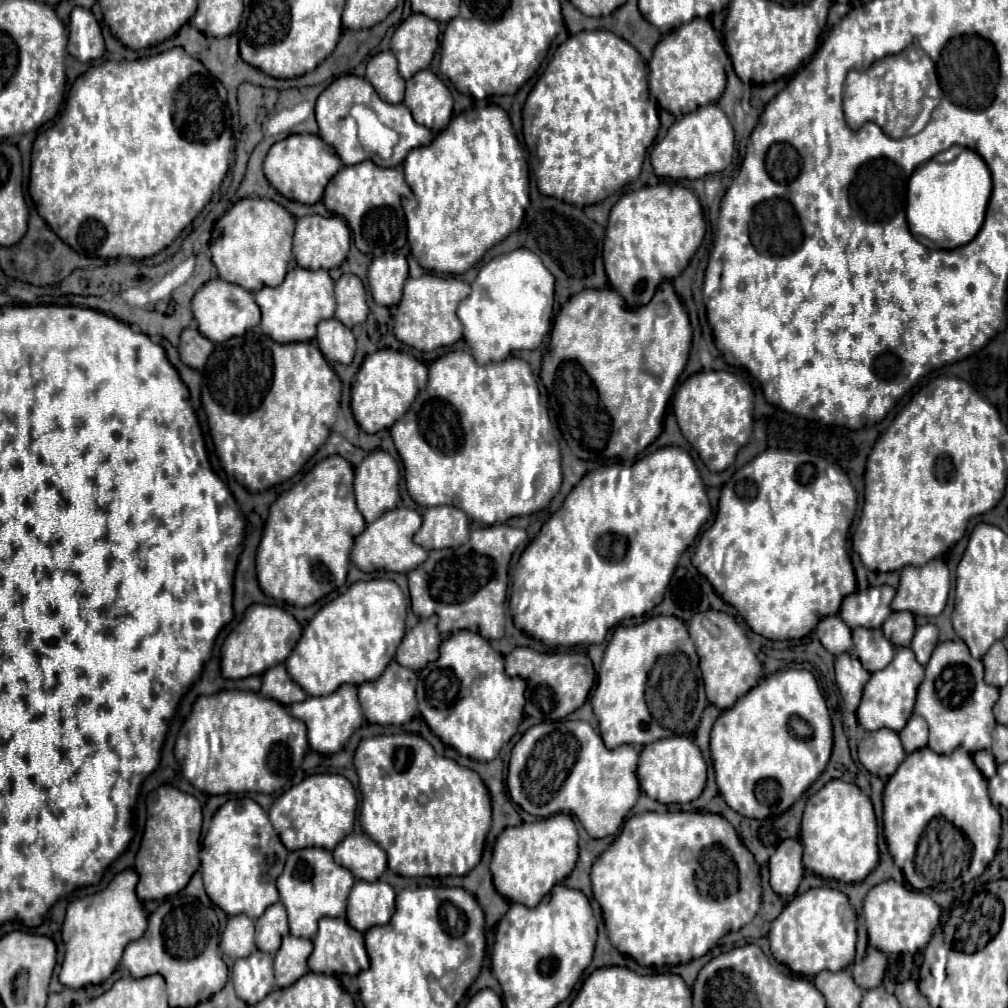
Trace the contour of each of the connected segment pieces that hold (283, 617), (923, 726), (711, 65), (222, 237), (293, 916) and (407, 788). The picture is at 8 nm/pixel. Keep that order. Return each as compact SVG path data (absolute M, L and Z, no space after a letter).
M253 604L245 610L245 616L239 622L239 626L225 638L221 646L221 674L233 680L259 676L271 666L285 662L285 658L297 644L299 636L301 636L301 626L291 614L287 614L277 606Z
M913 714L905 724L905 728L899 732L899 738L907 754L927 746L927 722L919 714Z
M695 18L659 40L649 60L649 90L663 110L681 116L719 100L725 90L724 64L729 58L716 33L707 18Z
M265 198L239 200L217 220L211 232L211 258L219 276L251 292L263 286L279 286L291 260L293 228L295 218L281 204Z
M311 848L303 852L289 852L283 874L277 878L277 890L289 914L289 930L293 936L313 938L317 922L323 916L345 916L345 902L355 878L349 870L337 866L331 852Z
M391 734L361 740L353 764L359 774L361 810L359 820L365 830L385 852L389 870L399 876L465 876L481 860L485 836L491 828L491 798L489 792L471 768L459 766L445 758L417 734Z

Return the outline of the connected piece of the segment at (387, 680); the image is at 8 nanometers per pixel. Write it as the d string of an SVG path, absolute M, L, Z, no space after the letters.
M395 660L389 662L385 672L377 680L359 686L359 702L365 718L371 724L383 724L383 726L401 726L409 722L417 714L415 686L417 686L417 674L413 670L397 664Z

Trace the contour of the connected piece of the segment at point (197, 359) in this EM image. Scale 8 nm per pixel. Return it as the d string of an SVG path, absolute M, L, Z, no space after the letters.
M185 328L181 332L181 342L179 342L179 354L181 360L191 366L201 370L213 350L213 342L205 338L197 328Z

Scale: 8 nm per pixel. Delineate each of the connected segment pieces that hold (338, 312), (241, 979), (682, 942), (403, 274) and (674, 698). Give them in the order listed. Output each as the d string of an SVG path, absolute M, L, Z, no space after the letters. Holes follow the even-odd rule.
M343 274L335 282L335 318L345 322L345 326L353 328L355 324L365 322L369 308L365 302L365 288L363 282L355 274Z
M255 950L249 958L235 960L231 974L235 992L247 1004L257 1004L273 988L273 954Z
M643 812L631 816L615 842L595 860L590 879L592 896L601 906L609 942L621 954L635 958L641 966L677 966L703 958L733 928L741 930L749 924L761 908L759 868L753 854L743 846L733 826L723 816L711 812ZM709 844L721 844L713 846L723 850L721 864L717 860L717 866L697 866L701 850Z
M389 252L373 258L369 266L369 288L373 300L379 306L395 306L401 300L403 284L407 280L407 258L397 252Z
M655 616L637 626L619 626L613 632L601 662L601 670L597 674L597 684L591 694L591 706L595 716L599 718L601 736L609 748L617 748L621 744L643 746L655 742L657 738L673 736L675 730L681 736L693 736L701 712L707 706L699 658L695 658L695 652L697 650L687 632L687 626L675 616Z

